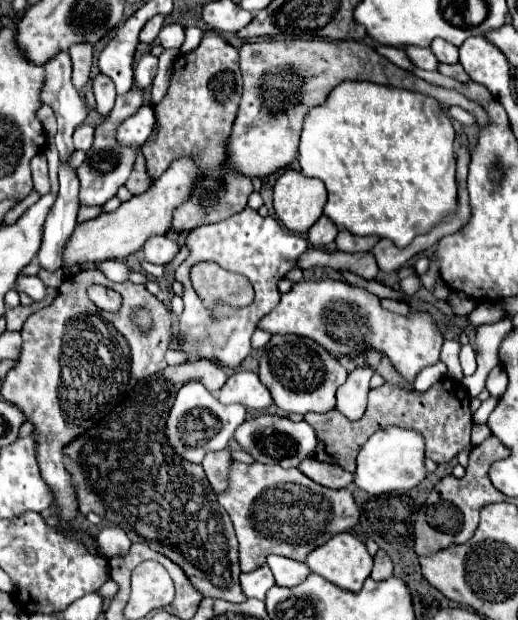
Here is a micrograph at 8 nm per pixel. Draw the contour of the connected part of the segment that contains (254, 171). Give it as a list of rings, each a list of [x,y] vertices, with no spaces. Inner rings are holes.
[[[268,40],[246,42],[240,48],[240,70],[244,76],[244,94],[240,100],[234,132],[228,146],[228,164],[246,176],[268,176],[278,168],[288,166],[298,156],[298,142],[304,118],[310,108],[326,102],[334,86],[344,80],[372,80],[432,96],[446,106],[462,106],[483,128],[488,124],[488,114],[482,106],[466,100],[460,92],[436,88],[426,84],[408,70],[398,68],[386,56],[378,54],[372,46],[356,40]]]

